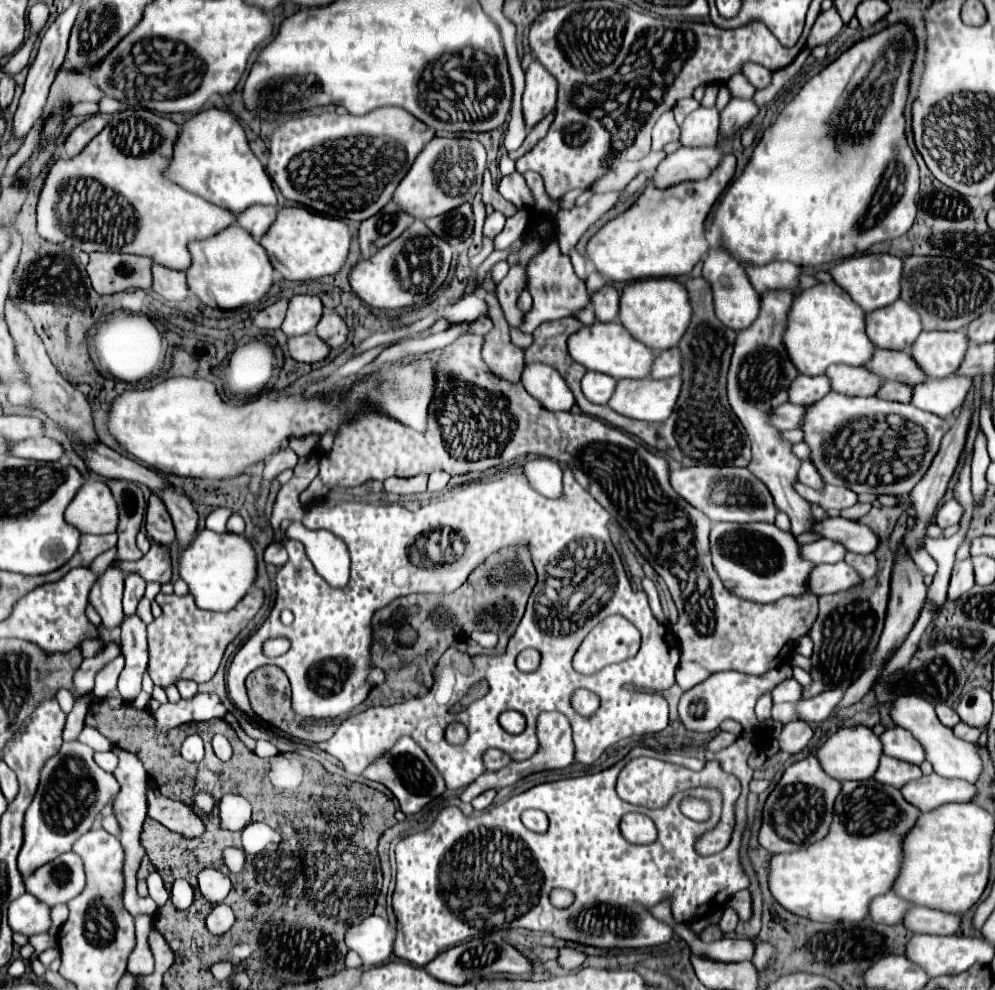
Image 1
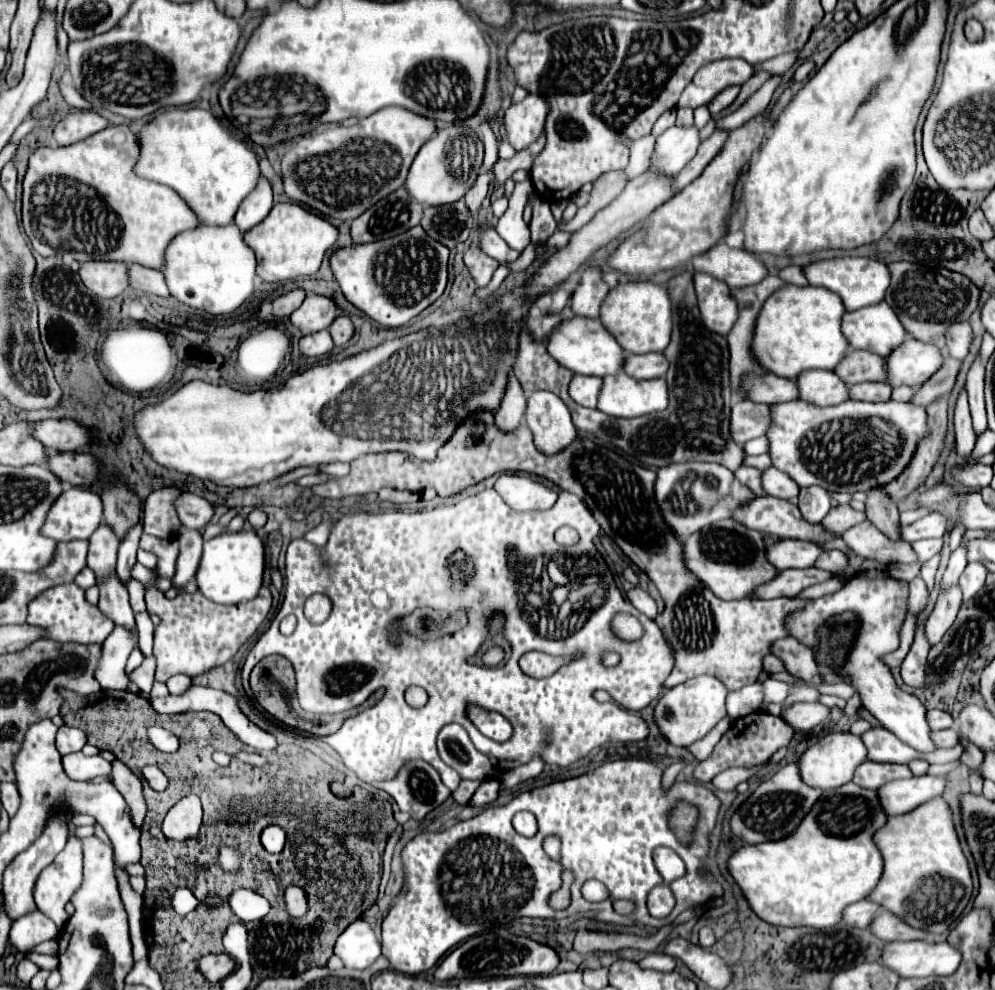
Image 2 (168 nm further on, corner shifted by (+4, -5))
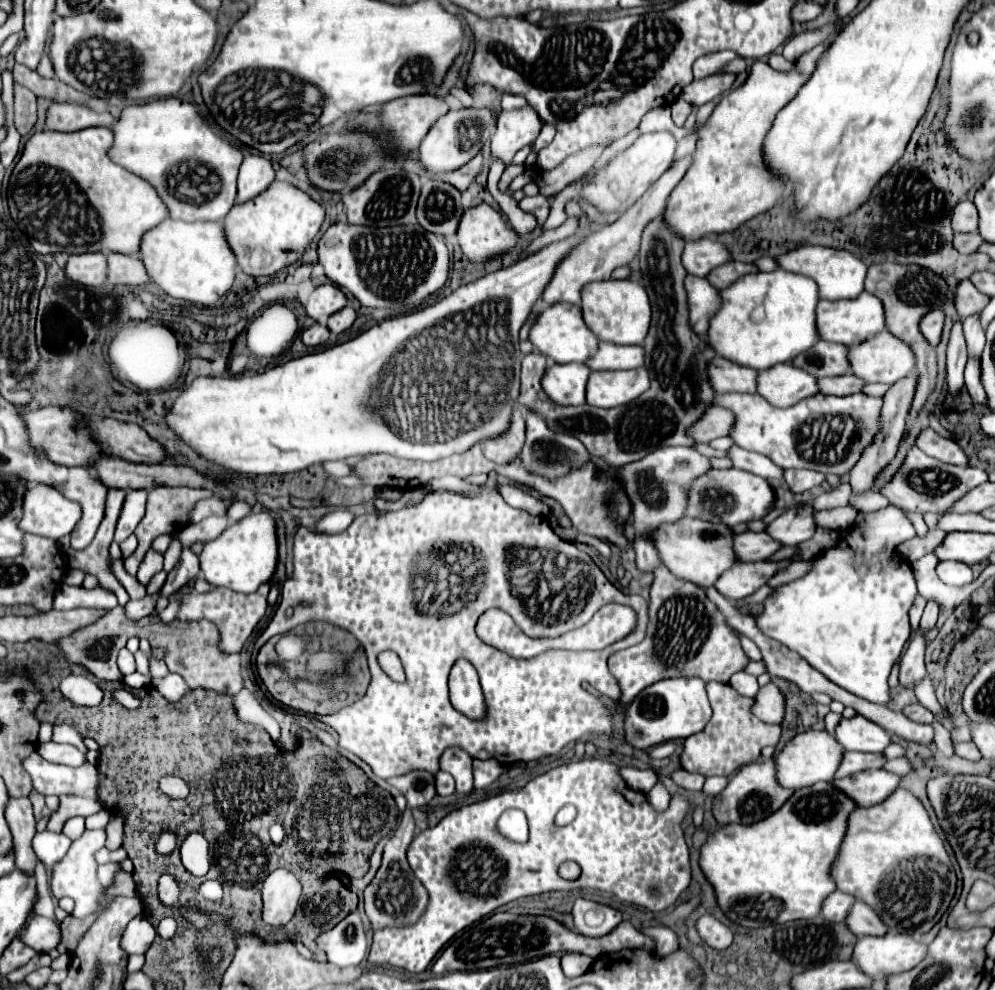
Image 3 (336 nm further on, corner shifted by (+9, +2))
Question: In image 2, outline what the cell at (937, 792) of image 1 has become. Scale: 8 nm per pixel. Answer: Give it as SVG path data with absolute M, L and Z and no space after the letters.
M913 776L907 780L887 782L877 794L881 798L881 806L885 806L885 812L889 816L897 816L917 808L921 802L927 802L941 792L943 786L937 784L935 776Z

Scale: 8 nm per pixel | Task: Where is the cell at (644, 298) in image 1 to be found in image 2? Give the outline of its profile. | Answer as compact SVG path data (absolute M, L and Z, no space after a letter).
M627 282L609 290L601 304L601 324L615 334L619 346L627 354L663 352L671 334L671 302L663 286L653 282Z

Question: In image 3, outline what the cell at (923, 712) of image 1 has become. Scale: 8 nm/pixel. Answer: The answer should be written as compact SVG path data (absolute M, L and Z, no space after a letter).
M888 505L886 509L868 513L866 521L860 527L848 529L844 533L846 535L842 535L838 545L828 549L816 561L810 573L774 589L774 595L764 601L764 611L756 619L756 623L768 637L802 655L814 669L818 669L824 677L828 677L842 689L870 703L888 707L888 703L892 701L888 675L910 637L908 609L916 595L912 569L896 553L896 545L914 537L914 525L904 511Z

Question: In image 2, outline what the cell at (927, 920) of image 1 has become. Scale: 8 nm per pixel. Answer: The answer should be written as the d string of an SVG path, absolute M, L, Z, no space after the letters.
M881 910L881 914L877 914L877 918L873 918L873 926L869 926L869 930L873 934L877 934L877 938L881 938L883 942L895 942L895 940L923 940L927 936L925 930L917 930L911 928L909 924L905 924L901 918L893 916L887 910Z

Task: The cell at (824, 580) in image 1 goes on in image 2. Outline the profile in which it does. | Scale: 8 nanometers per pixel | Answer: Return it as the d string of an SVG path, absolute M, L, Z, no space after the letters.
M819 568L783 570L777 574L777 578L773 578L773 582L765 582L765 586L761 586L761 590L757 590L757 594L753 594L753 598L759 598L759 600L771 600L771 598L783 598L783 596L793 598L803 588L823 582L831 576L833 576L831 572L825 572Z

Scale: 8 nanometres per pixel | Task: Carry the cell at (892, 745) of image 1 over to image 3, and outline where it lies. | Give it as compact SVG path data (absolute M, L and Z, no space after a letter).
M860 715L852 719L842 719L836 727L836 739L840 739L846 751L864 753L882 753L892 743L888 731Z

